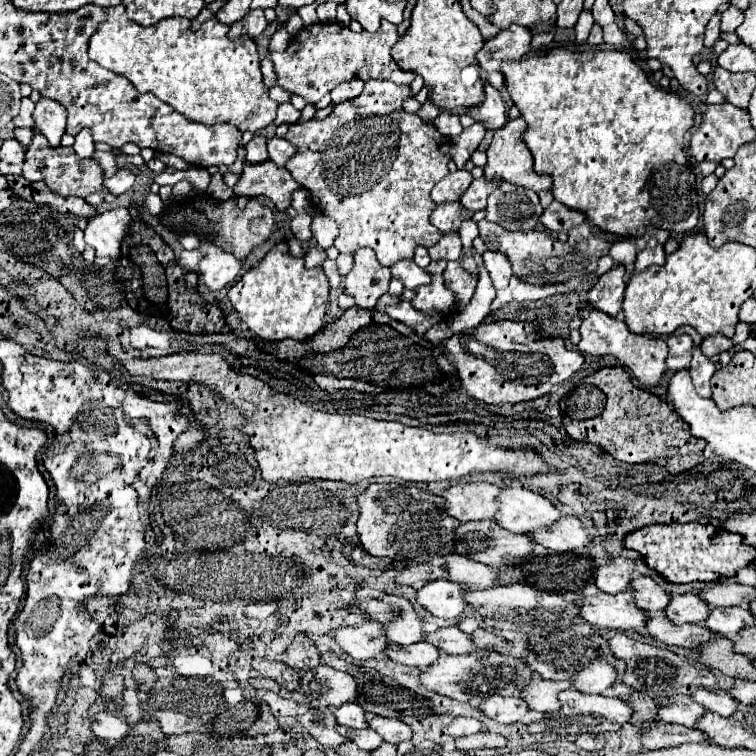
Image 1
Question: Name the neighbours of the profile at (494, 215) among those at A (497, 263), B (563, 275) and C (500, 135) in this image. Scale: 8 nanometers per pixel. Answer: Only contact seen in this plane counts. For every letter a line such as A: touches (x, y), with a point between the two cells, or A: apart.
A: apart
B: touches (509, 229)
C: touches (519, 186)

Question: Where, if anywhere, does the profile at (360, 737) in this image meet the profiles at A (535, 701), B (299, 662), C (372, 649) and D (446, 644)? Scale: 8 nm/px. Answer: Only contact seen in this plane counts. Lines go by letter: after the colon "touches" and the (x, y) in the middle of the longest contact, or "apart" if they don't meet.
A: apart
B: apart
C: apart
D: apart

